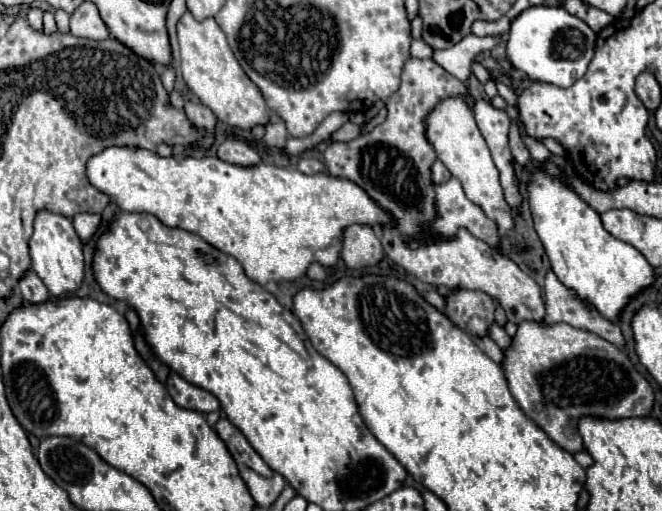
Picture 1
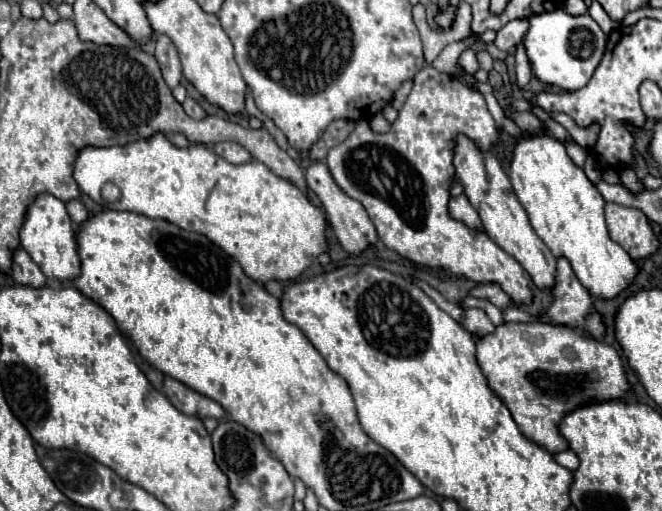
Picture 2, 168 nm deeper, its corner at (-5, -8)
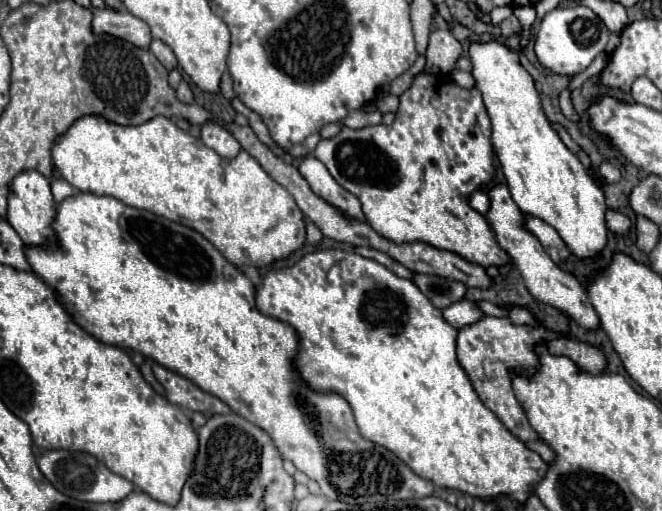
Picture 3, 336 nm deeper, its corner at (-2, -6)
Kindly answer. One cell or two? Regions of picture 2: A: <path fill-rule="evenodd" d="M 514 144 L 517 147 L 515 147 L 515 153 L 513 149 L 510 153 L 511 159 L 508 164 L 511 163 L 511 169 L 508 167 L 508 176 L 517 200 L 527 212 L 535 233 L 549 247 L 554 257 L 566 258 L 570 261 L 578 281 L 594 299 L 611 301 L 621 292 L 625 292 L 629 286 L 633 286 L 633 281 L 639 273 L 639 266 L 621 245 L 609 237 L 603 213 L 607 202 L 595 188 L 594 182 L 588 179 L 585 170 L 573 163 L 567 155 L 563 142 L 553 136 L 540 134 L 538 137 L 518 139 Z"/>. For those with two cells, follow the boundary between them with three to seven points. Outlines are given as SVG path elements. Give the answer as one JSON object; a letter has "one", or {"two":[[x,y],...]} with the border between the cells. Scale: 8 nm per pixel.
{"A":"one"}

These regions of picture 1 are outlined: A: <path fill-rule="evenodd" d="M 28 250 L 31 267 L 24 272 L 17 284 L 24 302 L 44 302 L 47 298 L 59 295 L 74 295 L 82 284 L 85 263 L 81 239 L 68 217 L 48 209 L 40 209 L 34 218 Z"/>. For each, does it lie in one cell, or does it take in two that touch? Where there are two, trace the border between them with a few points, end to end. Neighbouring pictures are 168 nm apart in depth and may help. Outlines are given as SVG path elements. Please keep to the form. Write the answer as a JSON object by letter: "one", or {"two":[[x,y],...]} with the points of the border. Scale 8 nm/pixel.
{"A":{"two":[[30,269],[35,272],[51,297]]}}

